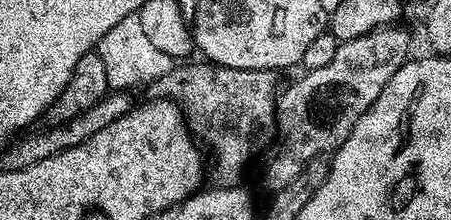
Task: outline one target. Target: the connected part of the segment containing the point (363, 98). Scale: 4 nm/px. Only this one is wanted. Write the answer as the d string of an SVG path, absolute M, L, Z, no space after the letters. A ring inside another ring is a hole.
M395 23L385 25L382 29L372 31L368 35L360 35L356 39L348 39L341 42L336 51L336 56L324 67L316 67L309 70L299 81L294 81L286 90L279 92L276 97L276 133L278 129L278 150L270 157L270 162L266 165L266 181L271 185L271 190L277 191L288 187L297 176L300 175L306 164L317 155L333 146L334 141L334 121L346 121L353 123L359 121L380 99L380 91L388 87L388 79L400 71L400 67L411 60L410 53L410 33L406 29L401 29L401 24Z

